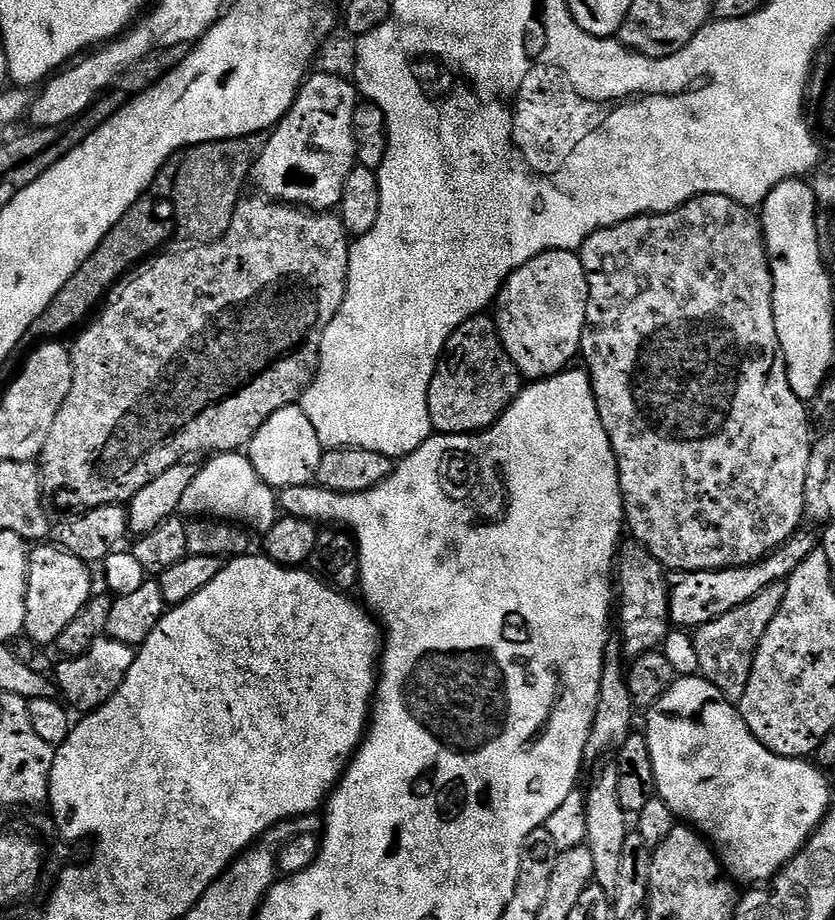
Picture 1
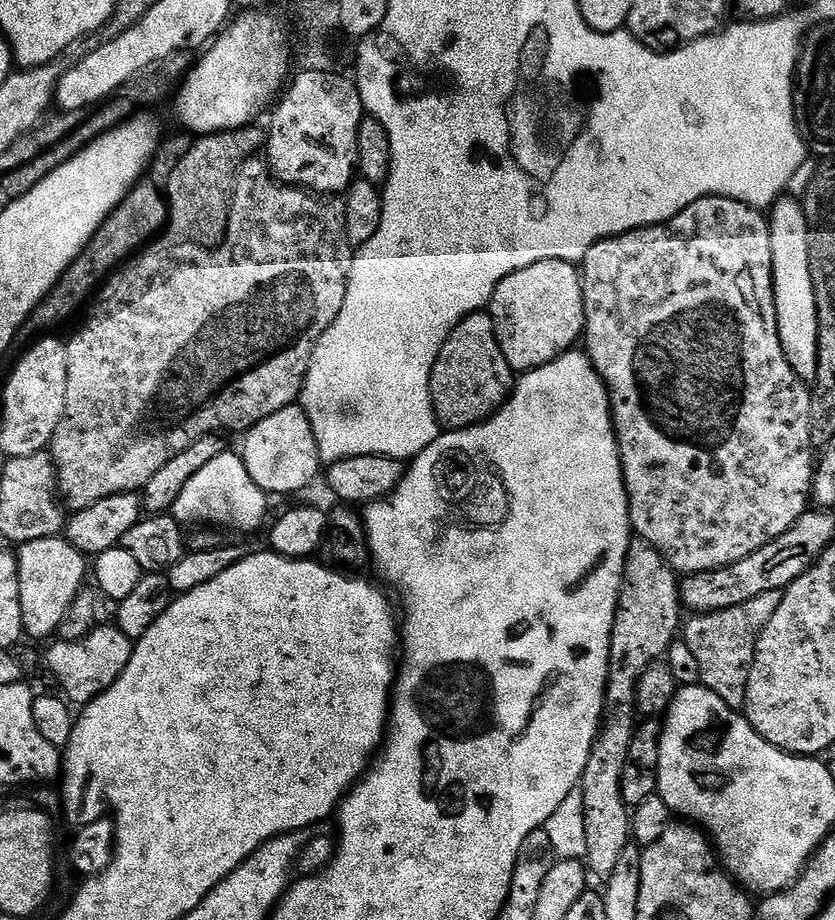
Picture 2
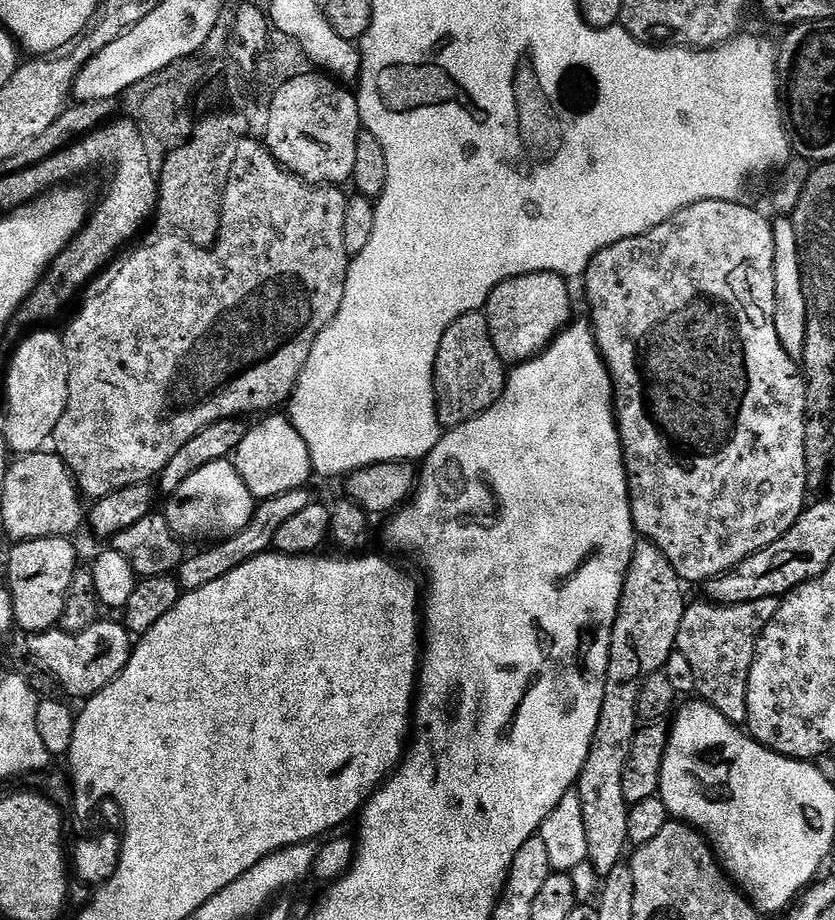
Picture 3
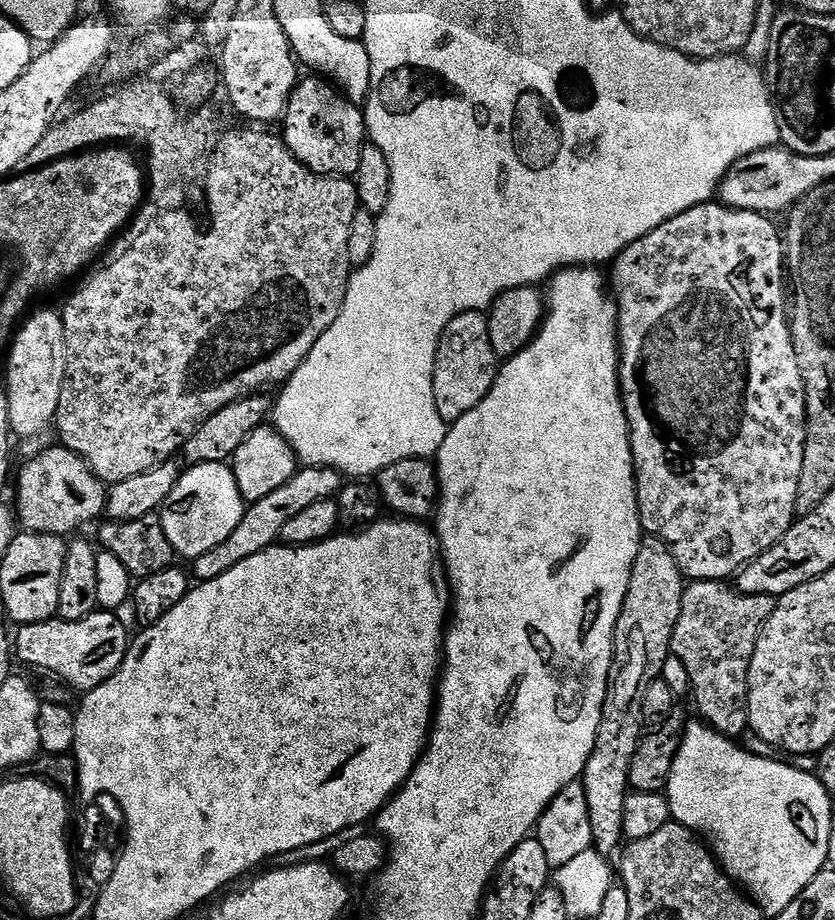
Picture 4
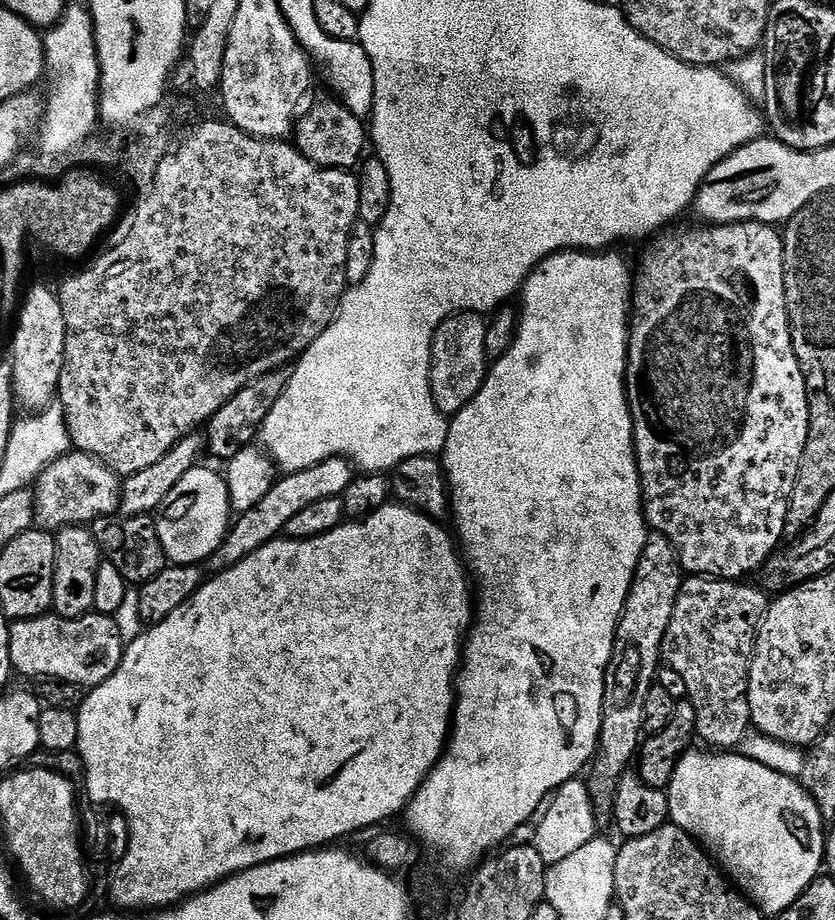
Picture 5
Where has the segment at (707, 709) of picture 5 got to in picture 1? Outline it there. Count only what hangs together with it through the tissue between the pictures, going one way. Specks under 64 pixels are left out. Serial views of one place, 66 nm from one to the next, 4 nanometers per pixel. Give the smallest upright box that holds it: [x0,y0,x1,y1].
[692,584,786,702]

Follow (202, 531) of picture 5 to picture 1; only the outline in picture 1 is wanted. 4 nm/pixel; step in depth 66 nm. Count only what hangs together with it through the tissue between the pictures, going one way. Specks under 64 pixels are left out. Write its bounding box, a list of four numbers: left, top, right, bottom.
[180,452,278,534]

